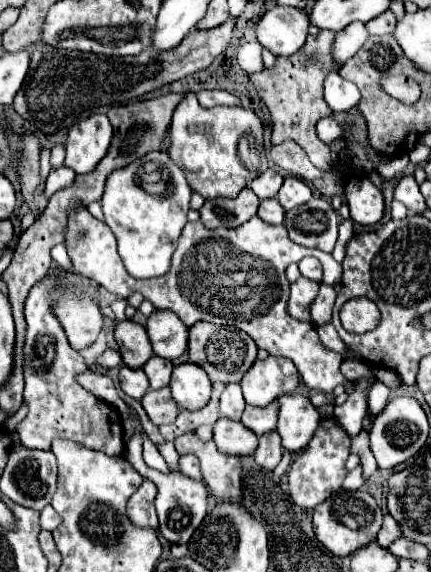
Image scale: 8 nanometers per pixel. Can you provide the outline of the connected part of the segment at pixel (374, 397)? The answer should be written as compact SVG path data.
M376 382L376 384L370 388L368 406L370 406L370 412L372 412L374 416L384 410L384 406L386 406L388 400L390 400L390 394L392 394L392 390L390 390L386 384L382 384L382 382Z

